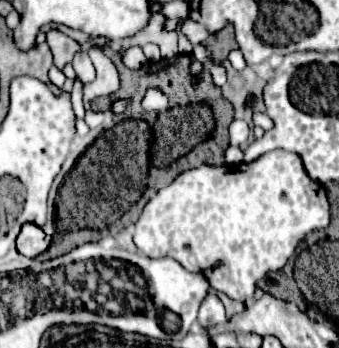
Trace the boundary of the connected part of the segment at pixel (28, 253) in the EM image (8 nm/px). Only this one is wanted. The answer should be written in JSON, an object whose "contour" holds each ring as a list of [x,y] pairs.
{"contour":[[[28,223],[22,227],[18,239],[16,239],[16,247],[18,253],[24,257],[38,257],[40,253],[44,253],[50,247],[52,237],[48,237],[40,227]]]}

